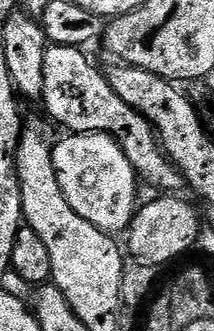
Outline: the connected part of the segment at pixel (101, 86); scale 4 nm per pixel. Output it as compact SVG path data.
M53 44L46 50L46 58L42 62L42 94L40 100L44 108L48 111L48 116L56 124L61 124L65 133L84 133L86 135L101 132L112 136L118 146L128 156L130 163L136 170L136 175L141 181L144 180L155 191L160 194L172 194L176 188L184 188L186 181L175 167L172 161L164 155L161 145L158 143L158 137L146 118L142 118L114 90L108 82L107 75L103 71L99 72L94 65L88 61L87 51L84 48L75 48L74 46L58 46Z

